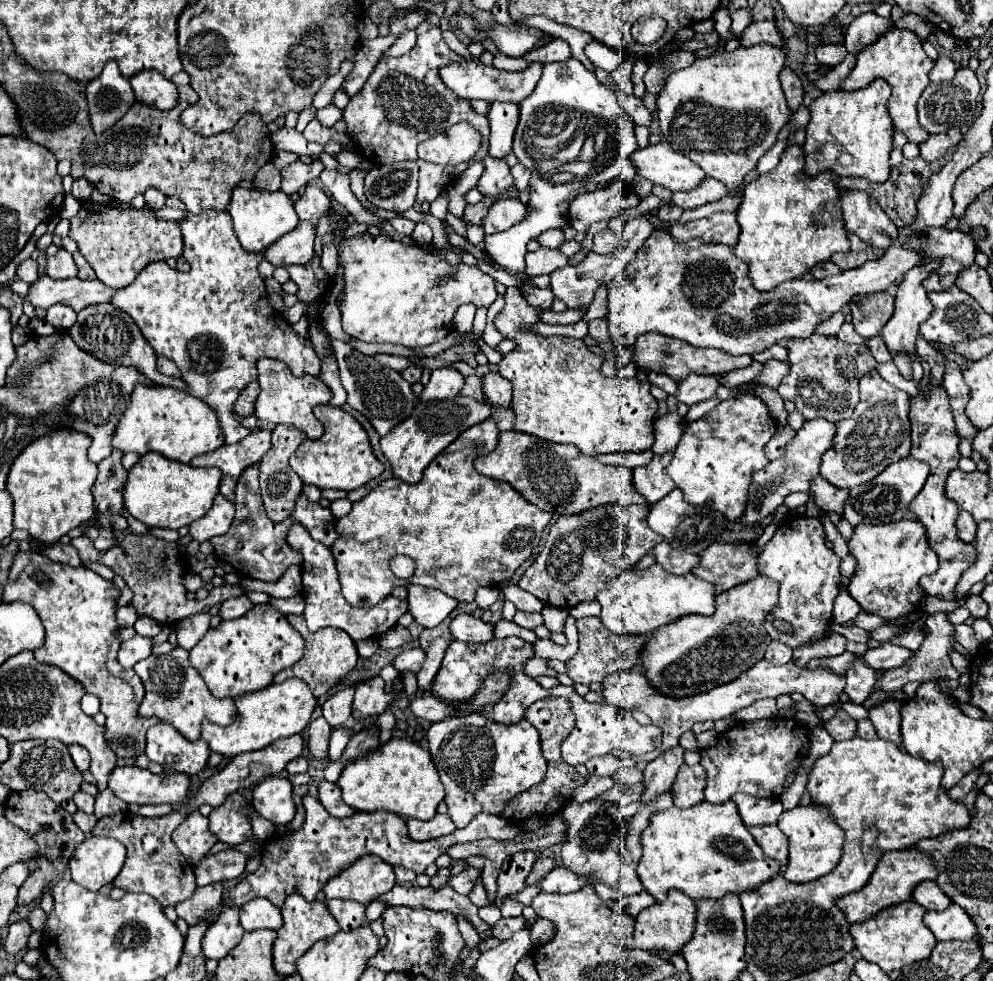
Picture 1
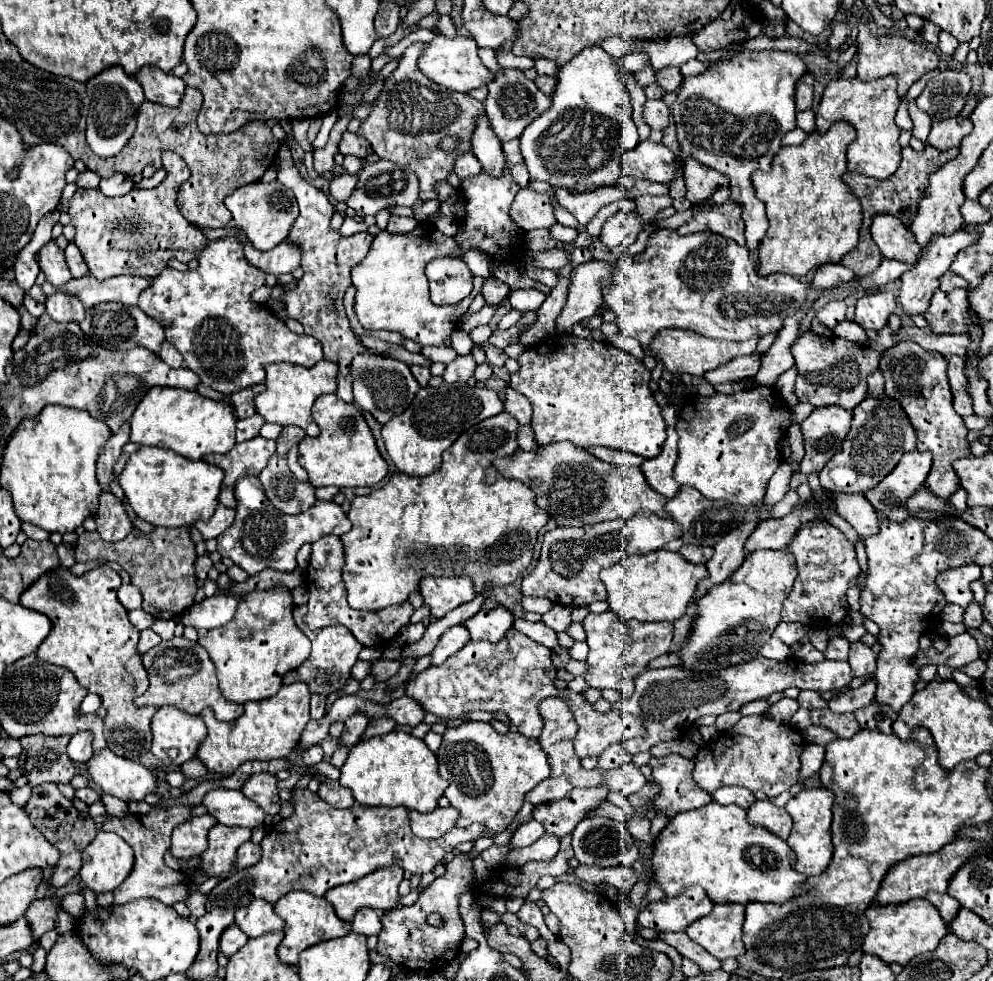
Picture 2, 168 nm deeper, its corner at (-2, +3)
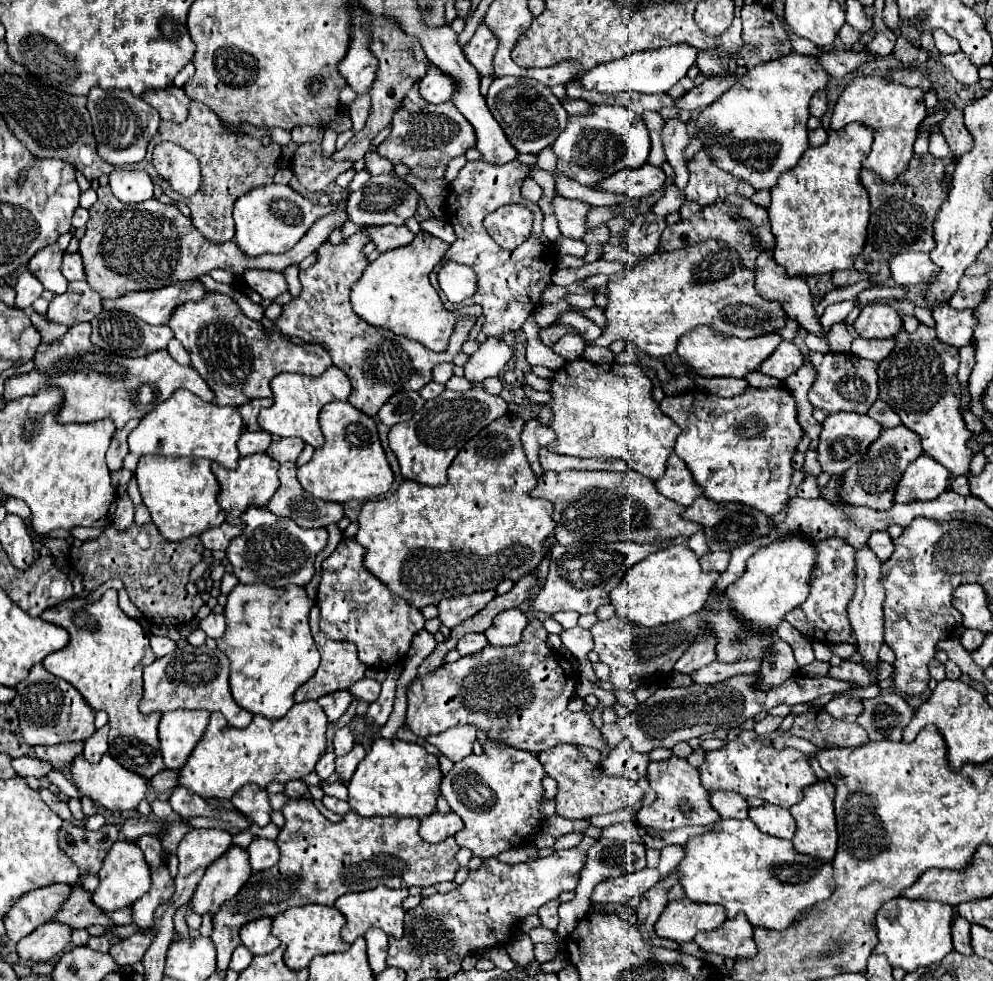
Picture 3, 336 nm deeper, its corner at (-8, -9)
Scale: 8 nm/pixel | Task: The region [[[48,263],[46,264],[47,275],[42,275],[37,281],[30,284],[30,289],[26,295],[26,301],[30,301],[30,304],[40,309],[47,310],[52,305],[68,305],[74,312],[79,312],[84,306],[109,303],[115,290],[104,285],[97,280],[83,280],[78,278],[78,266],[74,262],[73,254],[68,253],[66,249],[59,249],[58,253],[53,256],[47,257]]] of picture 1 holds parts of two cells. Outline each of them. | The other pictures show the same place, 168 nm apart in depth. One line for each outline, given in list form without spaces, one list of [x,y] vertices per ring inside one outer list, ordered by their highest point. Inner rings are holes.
[[[59,249],[58,253],[47,257],[46,273],[54,280],[73,279],[78,276],[78,266],[74,262],[73,254],[66,249]]]
[[[42,275],[30,284],[26,301],[40,309],[47,310],[52,305],[68,305],[74,312],[79,312],[84,306],[109,303],[115,290],[97,280],[83,280],[78,276],[73,279],[54,280]]]

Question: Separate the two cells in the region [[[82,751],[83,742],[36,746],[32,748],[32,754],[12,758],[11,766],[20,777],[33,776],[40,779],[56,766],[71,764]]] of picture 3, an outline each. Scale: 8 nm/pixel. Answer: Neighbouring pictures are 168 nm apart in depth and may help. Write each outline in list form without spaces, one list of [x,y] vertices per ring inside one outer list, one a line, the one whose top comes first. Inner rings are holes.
[[[69,742],[53,746],[36,746],[32,748],[32,755],[47,762],[55,769],[56,766],[71,764],[74,758],[83,751],[83,742]]]
[[[32,754],[12,758],[11,766],[14,768],[16,775],[20,777],[33,776],[37,779],[47,776],[53,769],[52,765],[43,762],[43,760],[39,760],[38,757]]]

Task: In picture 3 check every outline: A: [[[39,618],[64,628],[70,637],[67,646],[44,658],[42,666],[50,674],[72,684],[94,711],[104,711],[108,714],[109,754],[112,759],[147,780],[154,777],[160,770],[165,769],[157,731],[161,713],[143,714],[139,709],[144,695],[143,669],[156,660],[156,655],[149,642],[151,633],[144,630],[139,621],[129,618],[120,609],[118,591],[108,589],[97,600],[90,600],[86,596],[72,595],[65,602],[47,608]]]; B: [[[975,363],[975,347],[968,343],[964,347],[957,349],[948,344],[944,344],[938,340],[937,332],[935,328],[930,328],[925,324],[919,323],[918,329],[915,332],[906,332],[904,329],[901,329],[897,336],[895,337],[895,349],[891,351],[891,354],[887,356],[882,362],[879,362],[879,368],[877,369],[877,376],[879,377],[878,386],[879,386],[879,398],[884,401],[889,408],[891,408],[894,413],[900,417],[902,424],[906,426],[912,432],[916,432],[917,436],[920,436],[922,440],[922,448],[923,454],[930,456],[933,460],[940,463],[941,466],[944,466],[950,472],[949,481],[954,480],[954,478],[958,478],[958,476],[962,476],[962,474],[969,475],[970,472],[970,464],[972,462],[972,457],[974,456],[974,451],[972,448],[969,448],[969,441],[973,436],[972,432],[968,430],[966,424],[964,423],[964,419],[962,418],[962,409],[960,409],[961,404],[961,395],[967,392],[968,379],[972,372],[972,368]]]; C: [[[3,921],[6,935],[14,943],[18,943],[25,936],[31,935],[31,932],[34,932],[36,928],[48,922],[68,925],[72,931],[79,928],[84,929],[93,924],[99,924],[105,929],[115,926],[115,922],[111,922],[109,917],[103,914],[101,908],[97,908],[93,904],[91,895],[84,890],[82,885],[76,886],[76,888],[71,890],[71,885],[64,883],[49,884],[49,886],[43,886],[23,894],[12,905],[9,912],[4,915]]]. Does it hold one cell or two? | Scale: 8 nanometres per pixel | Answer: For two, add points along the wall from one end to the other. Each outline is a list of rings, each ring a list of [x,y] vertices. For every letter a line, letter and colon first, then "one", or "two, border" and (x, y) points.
A: one
B: two, border (959, 349), (956, 379), (962, 393)
C: two, border (71, 890), (61, 906), (51, 921)

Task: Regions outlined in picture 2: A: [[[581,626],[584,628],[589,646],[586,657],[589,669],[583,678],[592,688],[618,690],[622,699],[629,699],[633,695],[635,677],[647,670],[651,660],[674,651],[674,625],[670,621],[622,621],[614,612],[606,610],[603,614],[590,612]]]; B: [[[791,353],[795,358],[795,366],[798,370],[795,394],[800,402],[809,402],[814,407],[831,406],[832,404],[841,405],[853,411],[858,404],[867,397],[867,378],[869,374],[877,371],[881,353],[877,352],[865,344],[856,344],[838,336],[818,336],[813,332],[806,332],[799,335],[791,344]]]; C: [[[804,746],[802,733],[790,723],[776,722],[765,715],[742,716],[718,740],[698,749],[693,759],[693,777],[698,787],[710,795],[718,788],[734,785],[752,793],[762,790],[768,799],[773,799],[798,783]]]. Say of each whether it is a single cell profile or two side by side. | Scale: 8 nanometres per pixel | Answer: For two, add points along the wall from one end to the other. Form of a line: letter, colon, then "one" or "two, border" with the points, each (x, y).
A: one
B: one
C: one

